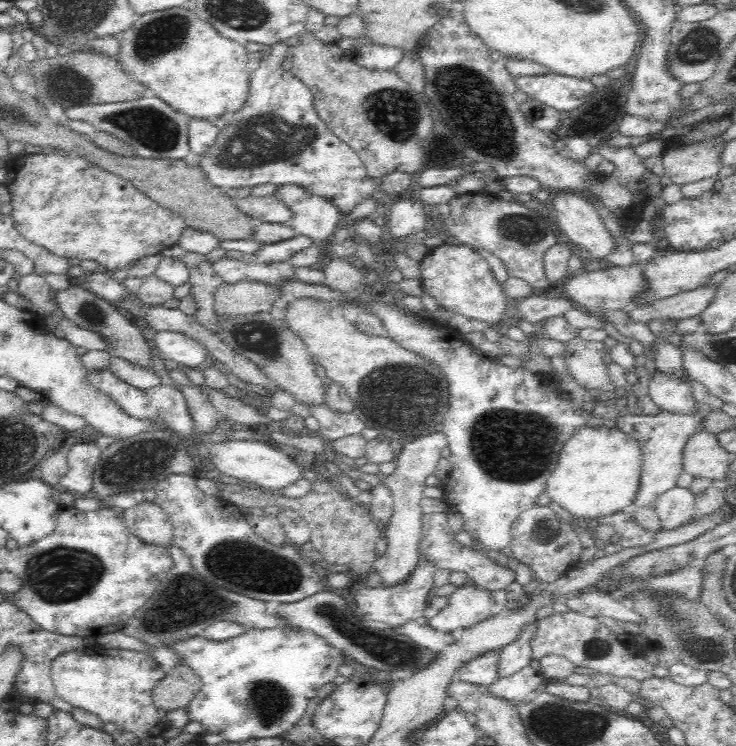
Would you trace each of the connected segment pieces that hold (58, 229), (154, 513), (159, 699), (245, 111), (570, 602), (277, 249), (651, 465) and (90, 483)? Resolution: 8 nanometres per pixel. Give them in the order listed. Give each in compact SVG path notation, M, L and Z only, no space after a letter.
M58 151L18 155L6 167L6 186L11 193L11 217L15 228L29 241L62 258L96 262L101 272L113 274L116 270L125 269L131 262L162 253L177 244L186 228L181 214L152 202L152 199L140 194L127 180L100 170L75 155Z
M145 500L136 506L123 510L120 517L130 534L136 535L142 542L167 546L172 542L173 526L164 509L156 503Z
M180 662L152 690L154 706L167 713L186 710L200 688L200 677L188 665Z
M286 41L275 42L269 48L269 57L262 58L251 68L249 89L244 104L227 116L227 124L219 130L215 141L192 160L207 179L218 188L246 188L260 184L302 185L310 191L324 197L330 197L336 208L345 216L362 204L366 198L377 196L378 186L365 171L364 164L356 152L333 135L328 127L317 117L311 90L292 76L290 71L282 69L282 60L289 57L290 48Z
M588 589L587 591L572 594L564 599L566 606L572 611L588 609L592 614L609 616L620 622L629 622L636 626L644 624L644 617L626 602L620 602L610 597L606 589Z
M294 235L288 240L275 242L270 245L261 245L260 250L251 258L247 257L247 260L251 264L268 261L288 261L295 252L310 248L310 246L316 246L314 242L316 240L312 240L312 237Z
M660 412L657 416L646 417L643 415L618 416L615 418L617 428L632 436L638 441L643 458L639 490L632 502L633 508L655 505L657 499L668 490L678 485L678 477L683 470L683 446L687 438L695 433L695 425L702 423L704 415L678 416L673 413Z
M76 443L67 454L67 471L60 479L60 486L66 493L80 498L91 497L94 491L94 472L100 458L102 448L95 443Z

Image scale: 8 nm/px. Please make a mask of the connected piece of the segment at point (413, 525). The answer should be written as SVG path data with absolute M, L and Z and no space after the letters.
M442 431L406 442L399 456L395 459L395 471L386 478L384 484L391 491L393 500L390 520L386 526L382 526L382 531L387 537L387 547L373 564L373 570L378 572L378 576L381 578L380 586L384 588L394 588L394 586L404 584L418 568L420 557L417 546L421 537L423 512L420 503L425 498L423 494L424 481L430 474L434 474L438 460L441 458L440 452L445 446L447 446L447 438Z

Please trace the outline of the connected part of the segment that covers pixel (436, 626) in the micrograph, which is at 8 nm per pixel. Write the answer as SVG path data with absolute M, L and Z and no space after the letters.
M457 587L448 596L447 605L435 616L426 618L428 624L436 632L452 633L456 629L469 629L475 624L492 616L490 591L481 587Z

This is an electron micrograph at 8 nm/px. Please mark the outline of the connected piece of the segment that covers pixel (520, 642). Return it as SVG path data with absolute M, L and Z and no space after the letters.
M536 620L530 622L522 630L522 634L518 636L519 638L516 642L499 650L496 669L496 678L498 680L500 678L510 678L510 676L514 676L522 668L530 664L533 659L531 657L530 638L532 638L531 636L535 629L535 622Z

